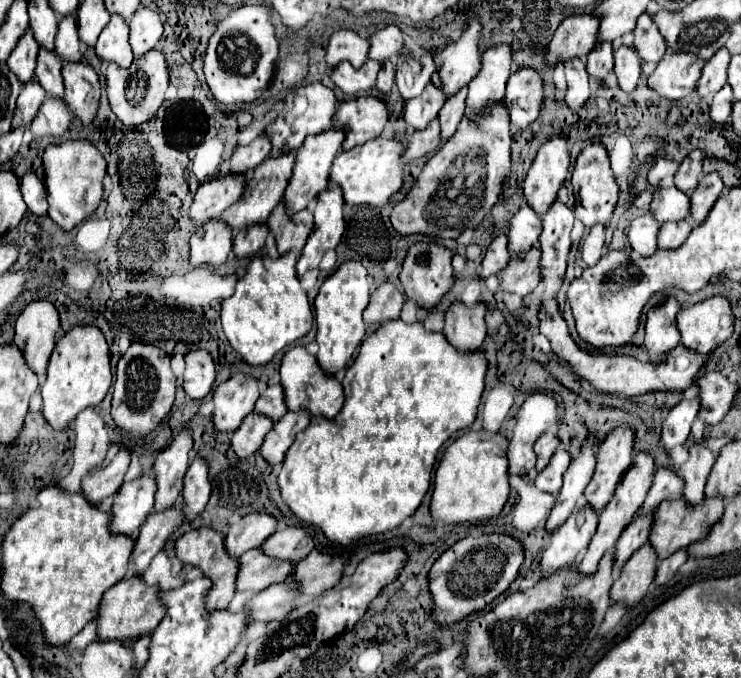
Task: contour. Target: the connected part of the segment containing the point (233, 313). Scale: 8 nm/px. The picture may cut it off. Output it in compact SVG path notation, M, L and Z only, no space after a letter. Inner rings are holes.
M294 252L278 258L254 256L246 266L246 274L238 278L234 294L222 302L224 334L248 364L260 366L270 362L276 352L312 328L312 310L296 274L296 260L298 256Z

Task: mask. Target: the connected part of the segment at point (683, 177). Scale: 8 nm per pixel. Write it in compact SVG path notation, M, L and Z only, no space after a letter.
M696 148L696 150L692 150L692 152L684 158L684 162L680 164L680 170L678 170L678 174L676 174L676 186L678 186L684 194L690 194L690 192L696 188L698 178L700 178L700 174L702 174L702 158L704 158L702 150Z

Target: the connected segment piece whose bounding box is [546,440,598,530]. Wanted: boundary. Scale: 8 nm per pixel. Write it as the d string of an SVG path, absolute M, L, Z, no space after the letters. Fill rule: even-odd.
M588 440L580 450L578 458L574 458L564 474L564 486L556 500L556 506L546 522L546 528L554 530L562 524L576 508L578 500L584 494L584 484L588 484L588 476L592 476L592 468L596 468L596 440Z

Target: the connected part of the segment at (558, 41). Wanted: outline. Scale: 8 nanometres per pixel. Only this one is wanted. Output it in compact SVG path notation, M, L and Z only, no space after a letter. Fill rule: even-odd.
M572 14L562 20L554 32L552 42L548 44L548 62L564 62L568 58L584 58L598 42L598 24L600 18L594 14Z

